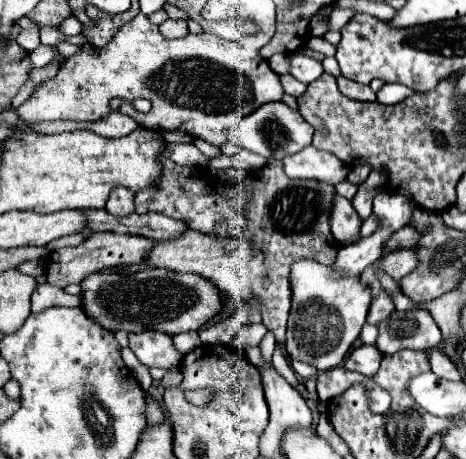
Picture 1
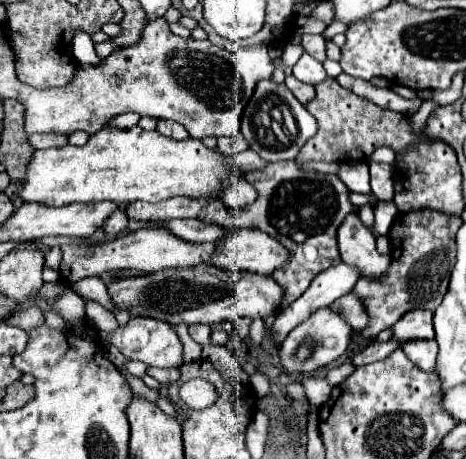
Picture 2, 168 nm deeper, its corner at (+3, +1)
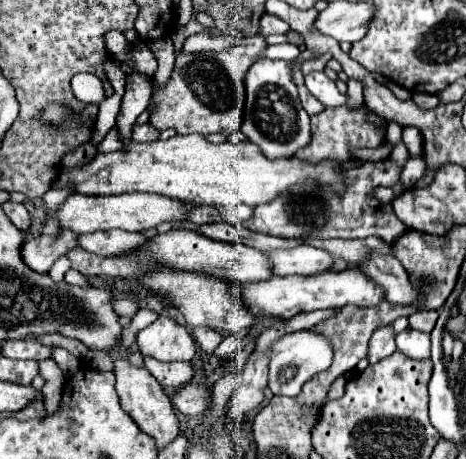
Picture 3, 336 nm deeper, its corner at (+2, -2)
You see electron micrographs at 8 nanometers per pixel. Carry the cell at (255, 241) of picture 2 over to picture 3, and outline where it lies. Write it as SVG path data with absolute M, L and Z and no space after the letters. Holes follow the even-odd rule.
M306 244L290 250L272 250L266 254L272 262L272 274L276 276L288 276L288 274L310 276L316 272L324 272L332 264L330 262L332 256L326 254L326 250Z

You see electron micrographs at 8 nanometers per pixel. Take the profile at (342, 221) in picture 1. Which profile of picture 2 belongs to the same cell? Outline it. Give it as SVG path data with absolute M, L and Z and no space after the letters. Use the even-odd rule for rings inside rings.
M353 213L339 227L341 259L355 267L365 279L383 279L391 265L391 255L383 255L375 247L375 235Z

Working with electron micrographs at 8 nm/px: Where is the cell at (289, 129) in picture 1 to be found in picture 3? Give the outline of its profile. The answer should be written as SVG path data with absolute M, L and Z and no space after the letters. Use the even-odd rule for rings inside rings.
M270 58L256 62L246 72L246 92L248 102L242 118L242 132L250 142L260 146L266 158L290 158L296 154L296 150L310 144L310 116L306 110L302 110L296 84L290 78L290 62Z

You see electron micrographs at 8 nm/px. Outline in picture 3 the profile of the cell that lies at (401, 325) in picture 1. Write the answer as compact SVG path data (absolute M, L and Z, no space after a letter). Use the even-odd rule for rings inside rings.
M420 310L420 312L412 314L408 320L410 320L410 328L412 328L412 330L420 330L420 332L430 334L432 328L434 328L434 324L436 324L436 320L438 320L438 312Z

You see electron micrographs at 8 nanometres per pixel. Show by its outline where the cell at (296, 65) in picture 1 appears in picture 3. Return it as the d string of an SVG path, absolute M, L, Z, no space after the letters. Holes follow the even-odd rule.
M324 72L306 74L306 88L324 104L324 106L342 106L348 100L347 94L340 94L336 84Z

